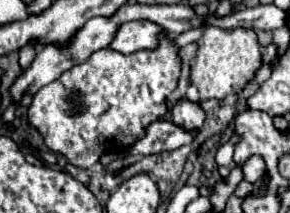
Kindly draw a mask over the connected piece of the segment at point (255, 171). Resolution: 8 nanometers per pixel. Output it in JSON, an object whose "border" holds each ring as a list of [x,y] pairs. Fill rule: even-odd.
{"border":[[[253,155],[253,159],[249,159],[249,163],[245,163],[243,167],[243,177],[249,183],[255,183],[257,179],[261,179],[263,173],[265,173],[265,161],[259,155]]]}

